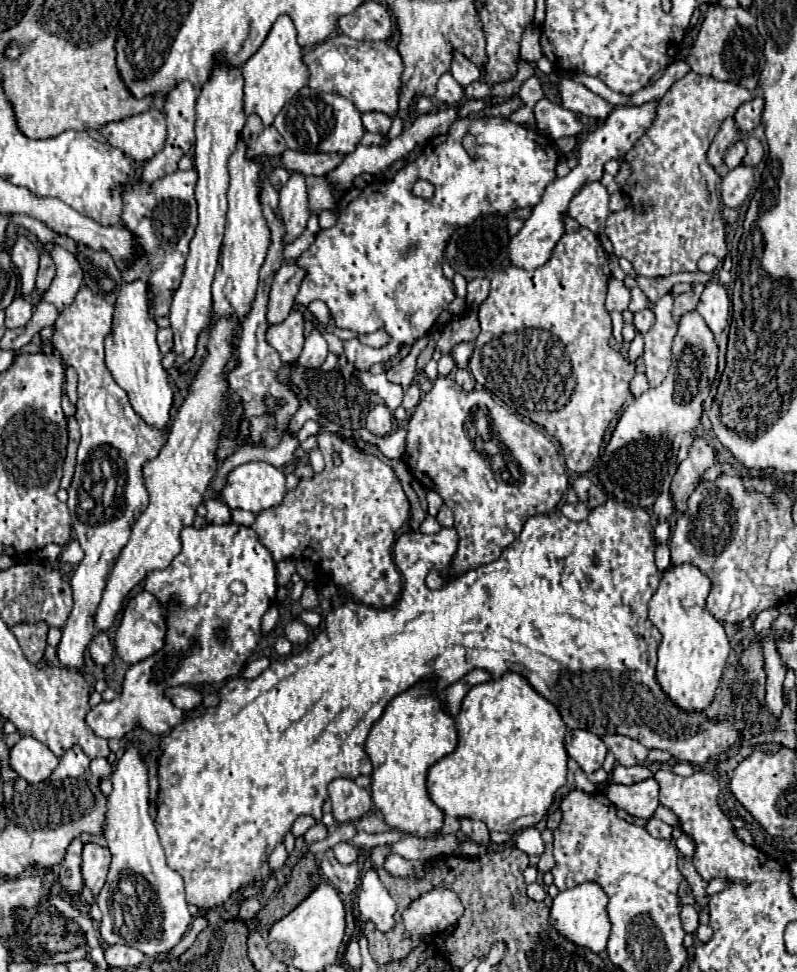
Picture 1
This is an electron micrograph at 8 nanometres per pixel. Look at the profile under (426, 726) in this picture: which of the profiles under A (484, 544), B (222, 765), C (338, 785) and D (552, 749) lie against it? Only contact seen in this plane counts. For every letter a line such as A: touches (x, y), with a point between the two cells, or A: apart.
A: apart
B: touches (383, 712)
C: touches (371, 798)
D: touches (437, 762)

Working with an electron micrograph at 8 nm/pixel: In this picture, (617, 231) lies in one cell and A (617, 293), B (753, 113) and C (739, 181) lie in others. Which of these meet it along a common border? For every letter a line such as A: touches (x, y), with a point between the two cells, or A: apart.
A: apart
B: touches (743, 103)
C: touches (719, 191)

